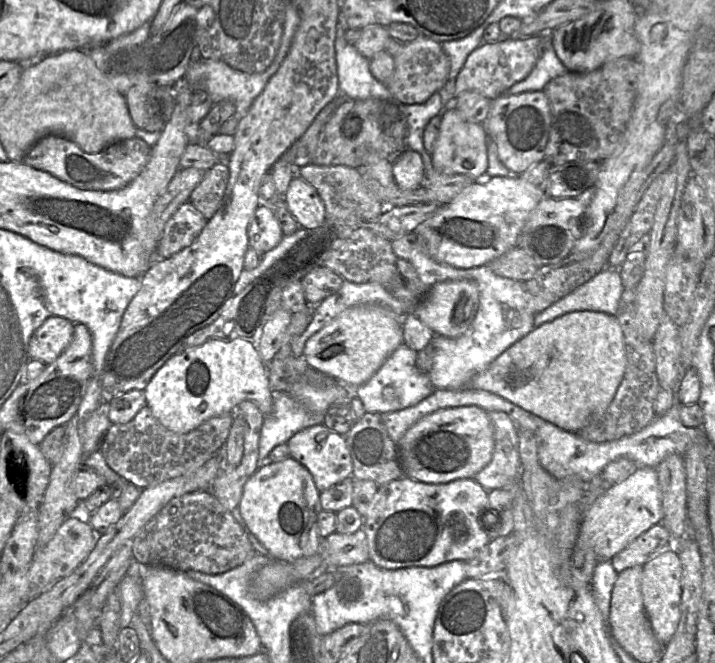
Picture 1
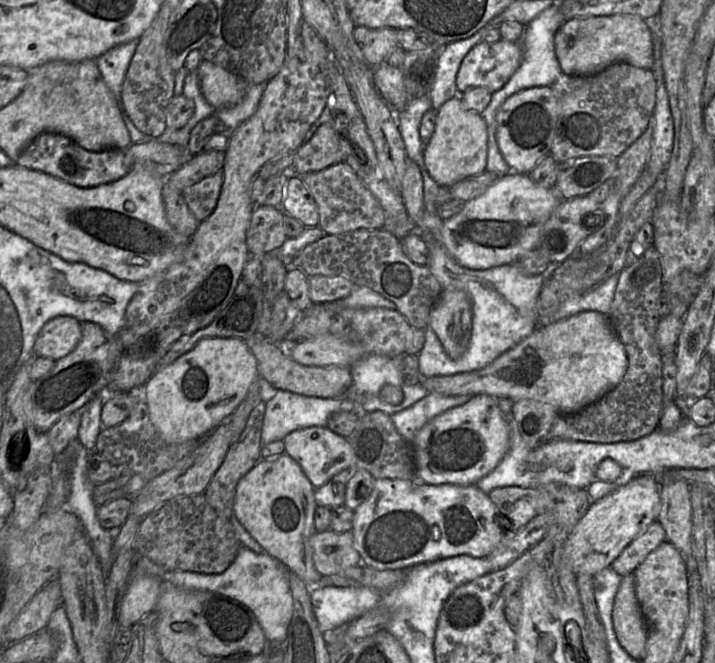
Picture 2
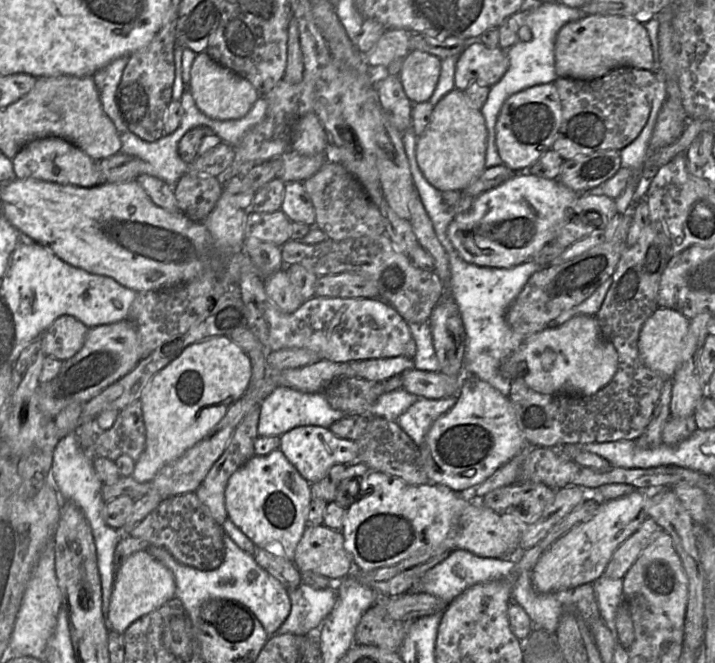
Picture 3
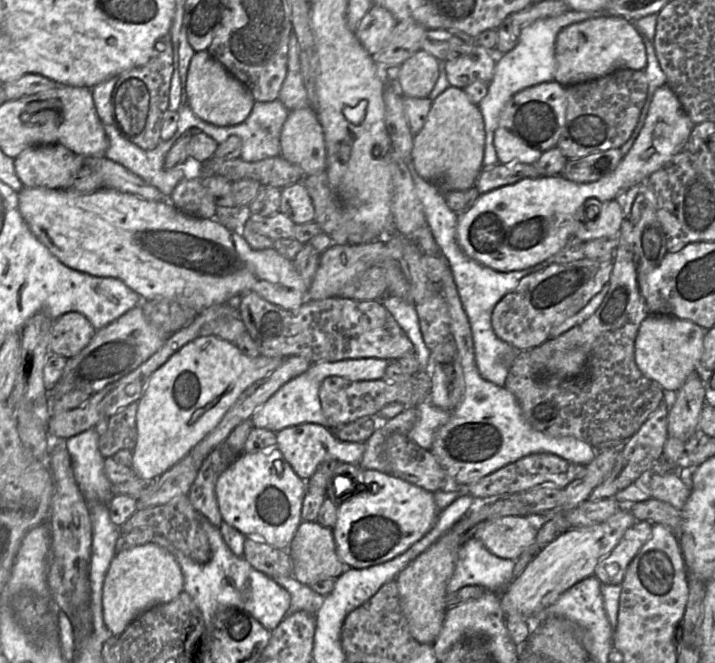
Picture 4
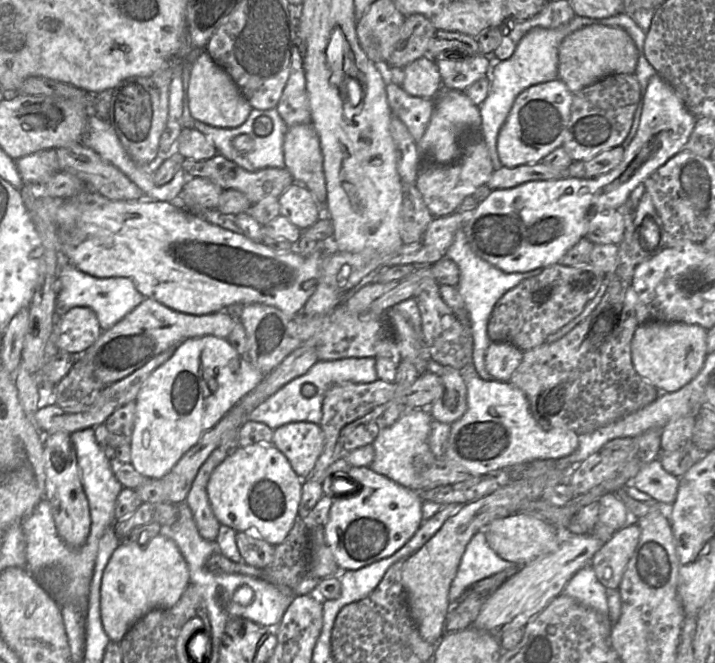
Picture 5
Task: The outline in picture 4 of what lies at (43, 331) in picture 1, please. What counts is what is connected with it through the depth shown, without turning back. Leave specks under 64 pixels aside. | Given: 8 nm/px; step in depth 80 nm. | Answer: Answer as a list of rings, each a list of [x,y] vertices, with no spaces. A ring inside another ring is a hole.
[[[67,312],[54,321],[51,330],[50,353],[71,358],[84,349],[96,329],[79,312]]]

